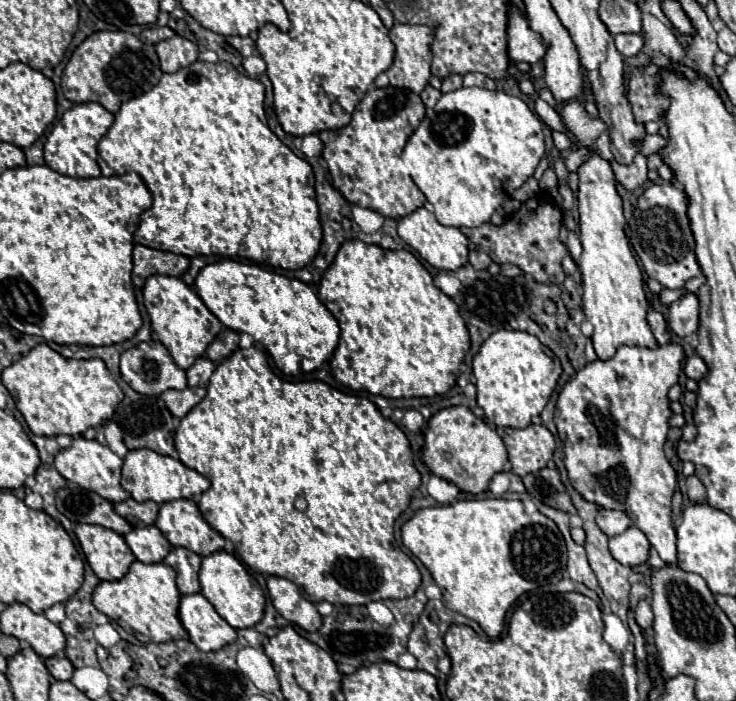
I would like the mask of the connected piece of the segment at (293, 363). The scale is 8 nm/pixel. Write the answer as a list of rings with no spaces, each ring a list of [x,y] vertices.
[[[226,259],[202,267],[194,289],[222,325],[236,333],[248,333],[270,353],[284,375],[297,376],[298,364],[304,371],[314,371],[322,367],[336,349],[340,337],[336,319],[328,315],[328,309],[316,299],[316,293],[298,279],[288,279],[258,265]]]

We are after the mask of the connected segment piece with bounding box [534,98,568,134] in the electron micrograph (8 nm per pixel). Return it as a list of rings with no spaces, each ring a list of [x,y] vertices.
[[[539,98],[534,101],[534,112],[538,114],[541,121],[547,124],[551,130],[568,134],[560,115],[542,99]]]

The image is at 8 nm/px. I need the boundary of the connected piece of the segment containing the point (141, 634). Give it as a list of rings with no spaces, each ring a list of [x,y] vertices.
[[[134,561],[128,573],[118,581],[100,581],[92,593],[94,607],[116,621],[122,629],[134,633],[142,643],[164,643],[186,637],[186,631],[178,619],[180,591],[176,591],[176,571],[164,563],[140,563]]]

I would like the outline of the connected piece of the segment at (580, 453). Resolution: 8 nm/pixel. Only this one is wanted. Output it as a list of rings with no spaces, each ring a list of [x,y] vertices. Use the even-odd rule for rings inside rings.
[[[676,343],[656,349],[620,345],[614,357],[586,363],[570,375],[554,409],[572,487],[598,507],[628,513],[664,563],[676,563],[676,531],[670,509],[676,471],[664,455],[664,443],[672,415],[668,389],[678,383],[682,363],[684,351]]]

